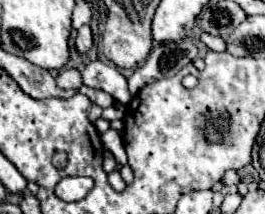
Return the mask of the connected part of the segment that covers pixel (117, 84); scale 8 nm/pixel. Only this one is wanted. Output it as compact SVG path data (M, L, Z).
M100 60L90 62L82 72L82 84L108 92L110 96L118 98L122 106L128 106L128 102L132 100L128 80L120 74L120 70L114 64L104 64Z

